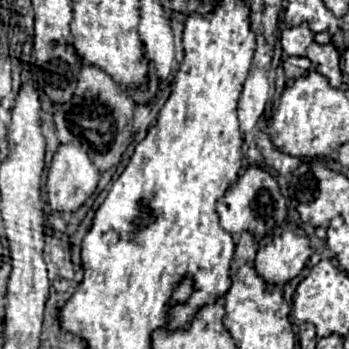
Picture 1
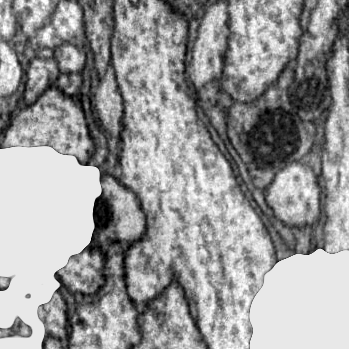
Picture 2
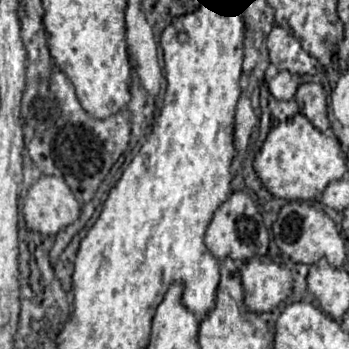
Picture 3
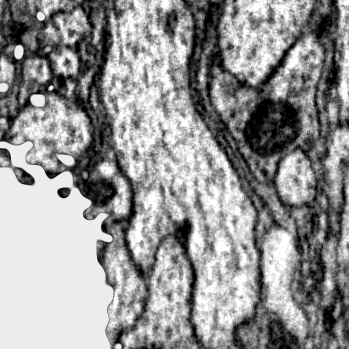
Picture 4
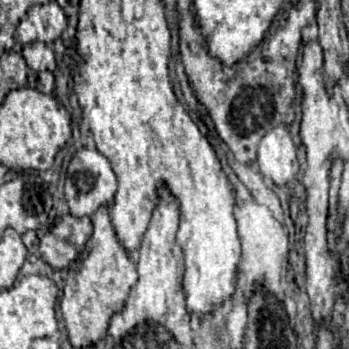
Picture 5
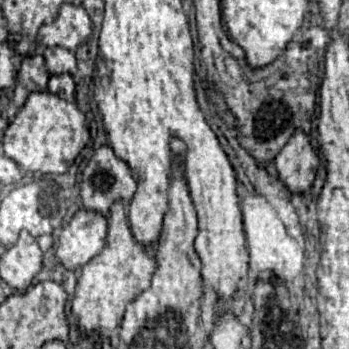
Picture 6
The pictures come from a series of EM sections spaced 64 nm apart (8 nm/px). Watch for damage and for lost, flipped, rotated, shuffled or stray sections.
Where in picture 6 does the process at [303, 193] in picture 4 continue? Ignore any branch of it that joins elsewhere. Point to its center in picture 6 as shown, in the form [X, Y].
[297, 165]

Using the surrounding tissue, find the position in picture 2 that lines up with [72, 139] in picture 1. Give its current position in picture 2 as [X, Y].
[292, 161]

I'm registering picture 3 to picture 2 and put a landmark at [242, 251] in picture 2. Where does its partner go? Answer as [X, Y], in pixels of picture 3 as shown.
[102, 269]

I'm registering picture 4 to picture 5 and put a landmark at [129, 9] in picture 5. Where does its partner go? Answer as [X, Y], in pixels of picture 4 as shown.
[154, 18]

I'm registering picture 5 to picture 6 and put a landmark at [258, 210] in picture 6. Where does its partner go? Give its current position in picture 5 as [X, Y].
[242, 196]

